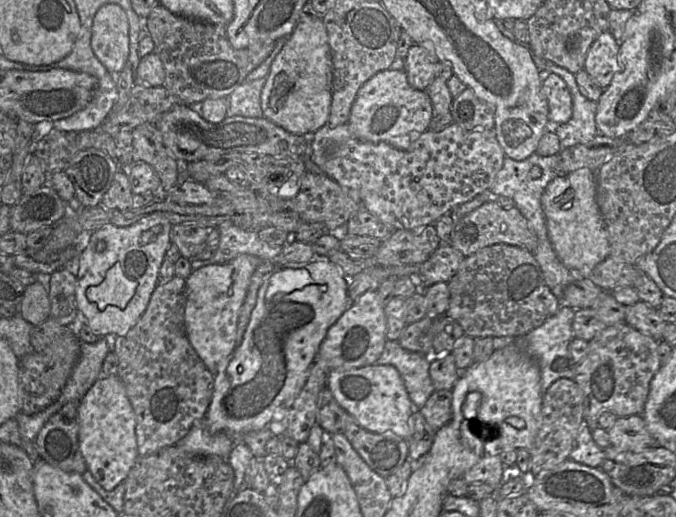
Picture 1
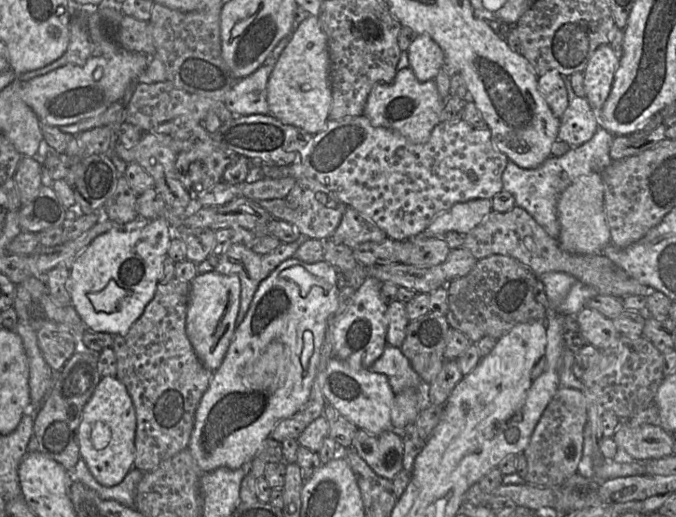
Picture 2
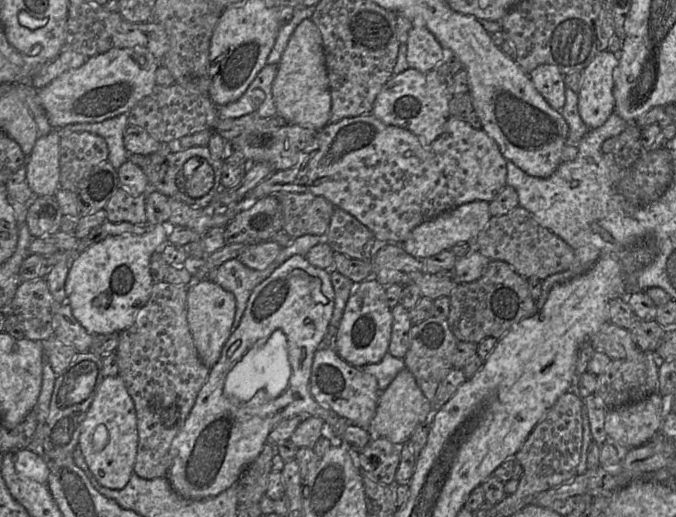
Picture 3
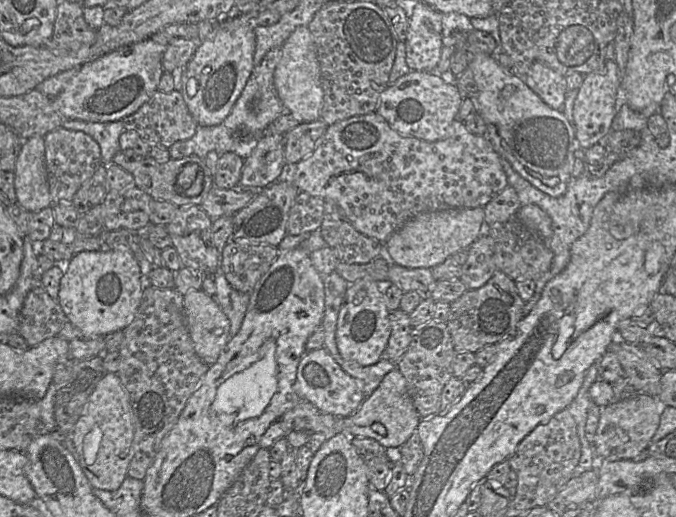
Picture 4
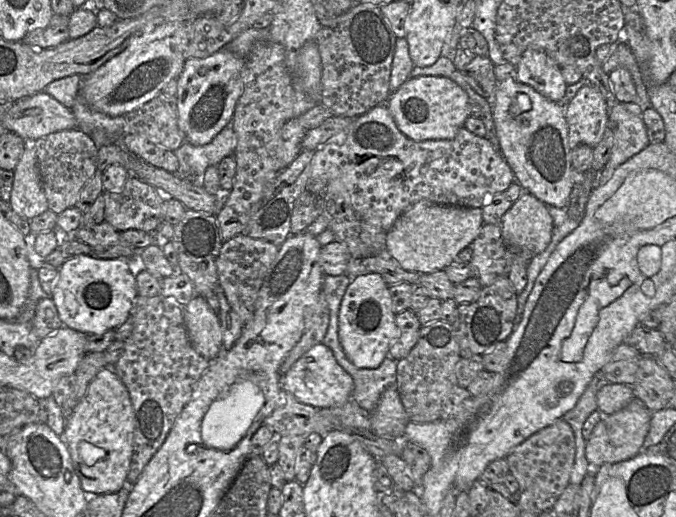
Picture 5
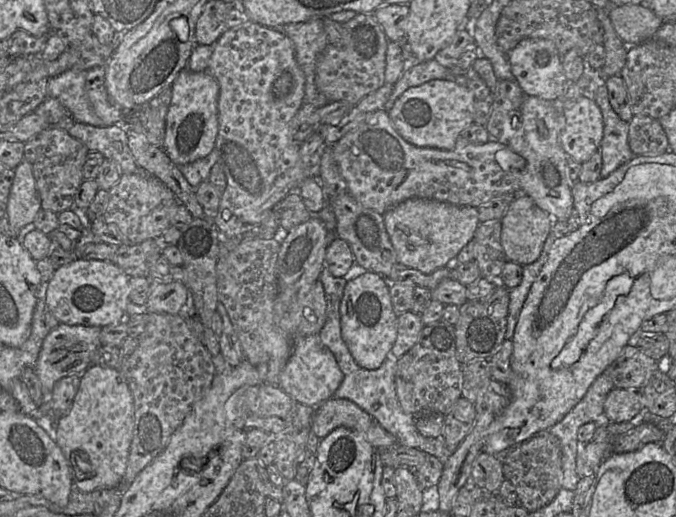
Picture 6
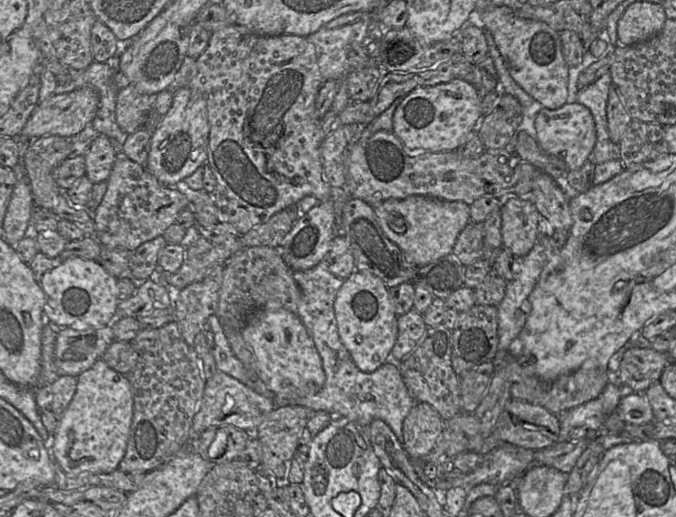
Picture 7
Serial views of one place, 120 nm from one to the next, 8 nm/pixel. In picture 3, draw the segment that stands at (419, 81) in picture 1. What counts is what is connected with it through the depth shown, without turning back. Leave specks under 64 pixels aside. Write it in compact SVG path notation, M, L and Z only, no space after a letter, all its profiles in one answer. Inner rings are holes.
M413 26L407 41L410 68L427 73L435 70L447 55L440 42L425 26Z

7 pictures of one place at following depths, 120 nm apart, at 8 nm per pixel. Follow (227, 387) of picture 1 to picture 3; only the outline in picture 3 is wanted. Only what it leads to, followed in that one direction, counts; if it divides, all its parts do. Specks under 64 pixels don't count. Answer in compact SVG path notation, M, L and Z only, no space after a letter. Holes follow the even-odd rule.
M303 255L291 256L254 288L239 326L224 344L218 362L209 370L208 378L200 389L189 415L171 443L171 464L166 478L178 495L185 499L201 500L217 496L227 490L239 480L248 466L259 456L269 433L282 420L296 415L319 417L326 424L326 434L329 434L334 440L340 438L347 426L351 425L348 419L318 403L310 392L314 354L320 348L330 325L334 297L330 271L312 266ZM275 330L283 331L287 338L288 360L291 366L287 388L279 396L270 400L264 389L258 390L247 402L227 396L224 393L224 384L228 373L257 341L268 338Z

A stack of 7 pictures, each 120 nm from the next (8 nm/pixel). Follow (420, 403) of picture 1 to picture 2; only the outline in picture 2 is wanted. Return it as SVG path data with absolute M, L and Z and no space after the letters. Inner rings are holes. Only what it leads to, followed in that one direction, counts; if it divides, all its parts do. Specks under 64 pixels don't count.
M386 345L383 354L369 368L372 372L385 374L395 394L408 388L417 388L422 379L411 366L401 348Z

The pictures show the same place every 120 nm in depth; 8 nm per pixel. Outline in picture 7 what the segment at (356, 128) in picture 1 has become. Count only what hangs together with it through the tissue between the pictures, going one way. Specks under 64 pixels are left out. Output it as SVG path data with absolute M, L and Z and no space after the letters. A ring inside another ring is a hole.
M462 79L417 87L396 108L393 132L407 149L414 152L455 151L477 131L482 119L481 95L474 85Z

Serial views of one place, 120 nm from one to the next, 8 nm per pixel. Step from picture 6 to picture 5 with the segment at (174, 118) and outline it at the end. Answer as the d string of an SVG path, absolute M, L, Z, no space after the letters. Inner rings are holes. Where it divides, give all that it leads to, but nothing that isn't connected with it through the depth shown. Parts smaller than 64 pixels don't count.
M221 48L210 56L189 58L177 78L178 127L185 140L193 145L208 144L231 122L235 104L241 93L241 76L245 58Z

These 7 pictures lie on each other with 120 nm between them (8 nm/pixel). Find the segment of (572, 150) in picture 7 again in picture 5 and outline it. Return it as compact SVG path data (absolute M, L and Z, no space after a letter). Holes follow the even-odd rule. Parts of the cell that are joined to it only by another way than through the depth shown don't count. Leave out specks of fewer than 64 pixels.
M588 83L567 104L565 117L570 149L581 144L594 148L607 129L607 104L600 91Z

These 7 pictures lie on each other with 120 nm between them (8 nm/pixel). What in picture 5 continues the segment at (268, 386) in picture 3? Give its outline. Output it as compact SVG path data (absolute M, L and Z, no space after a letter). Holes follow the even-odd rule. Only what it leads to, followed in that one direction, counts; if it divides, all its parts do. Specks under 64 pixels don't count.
M250 379L233 384L224 398L216 399L209 407L201 424L201 437L205 445L229 450L245 435L265 402L262 390Z

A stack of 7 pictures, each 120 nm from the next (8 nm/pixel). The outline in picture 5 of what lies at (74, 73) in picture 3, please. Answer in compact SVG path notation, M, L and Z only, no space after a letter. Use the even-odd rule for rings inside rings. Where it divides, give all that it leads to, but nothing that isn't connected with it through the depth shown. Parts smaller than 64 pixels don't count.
M191 21L168 22L152 31L136 32L129 38L126 48L106 61L95 71L81 77L81 91L88 105L109 116L123 116L152 100L172 79L177 79L184 67L184 52L188 44L187 25Z

